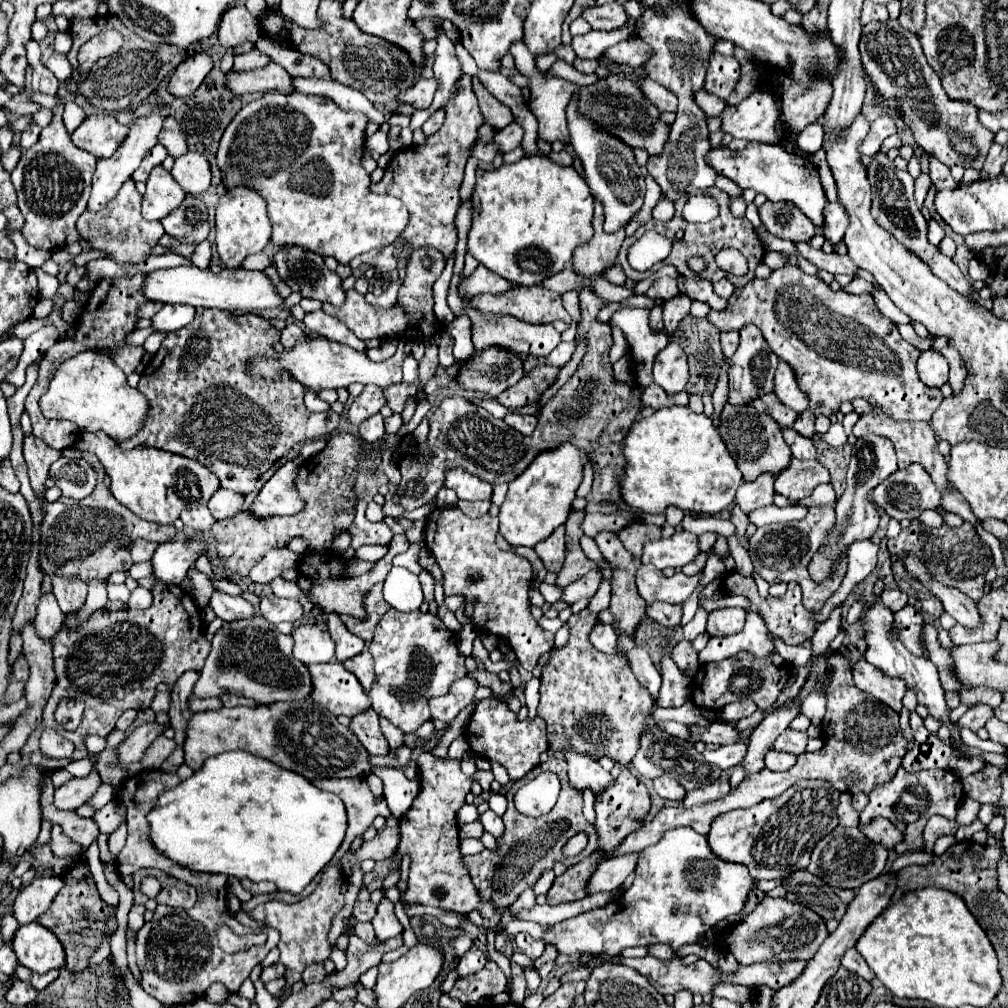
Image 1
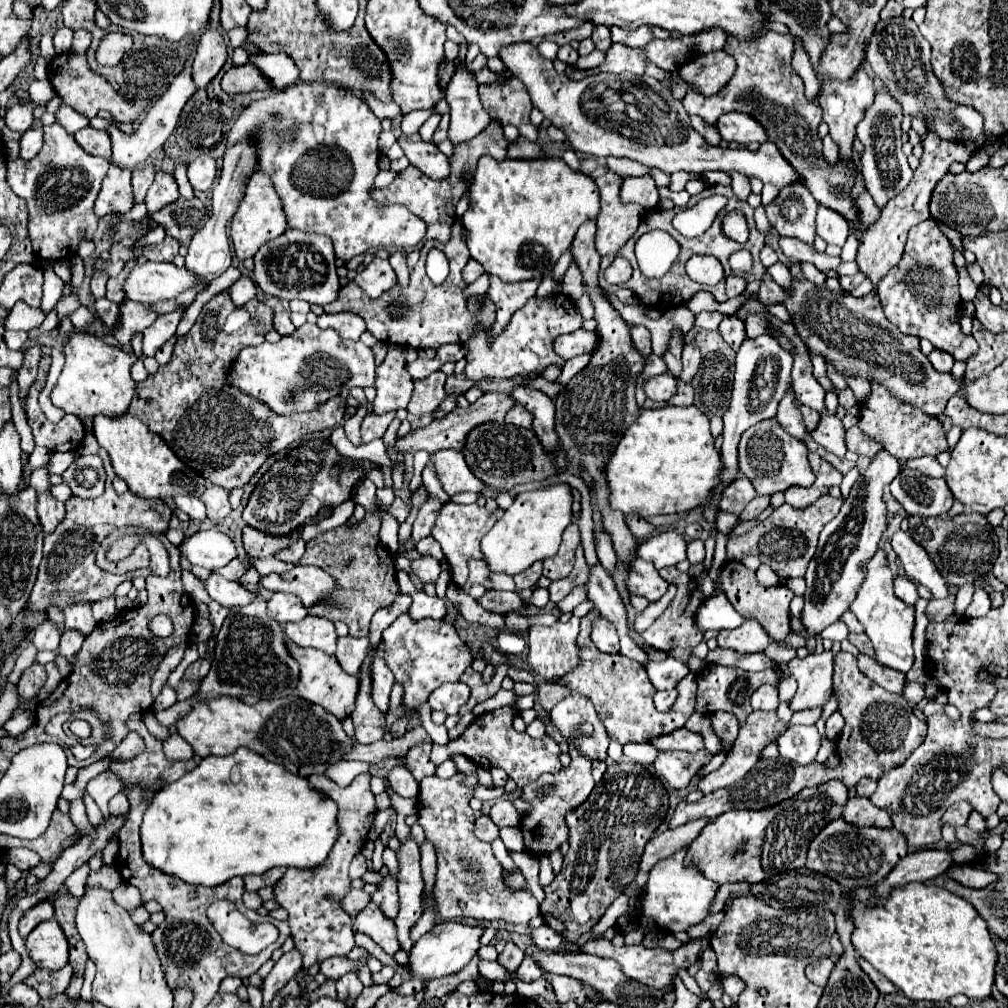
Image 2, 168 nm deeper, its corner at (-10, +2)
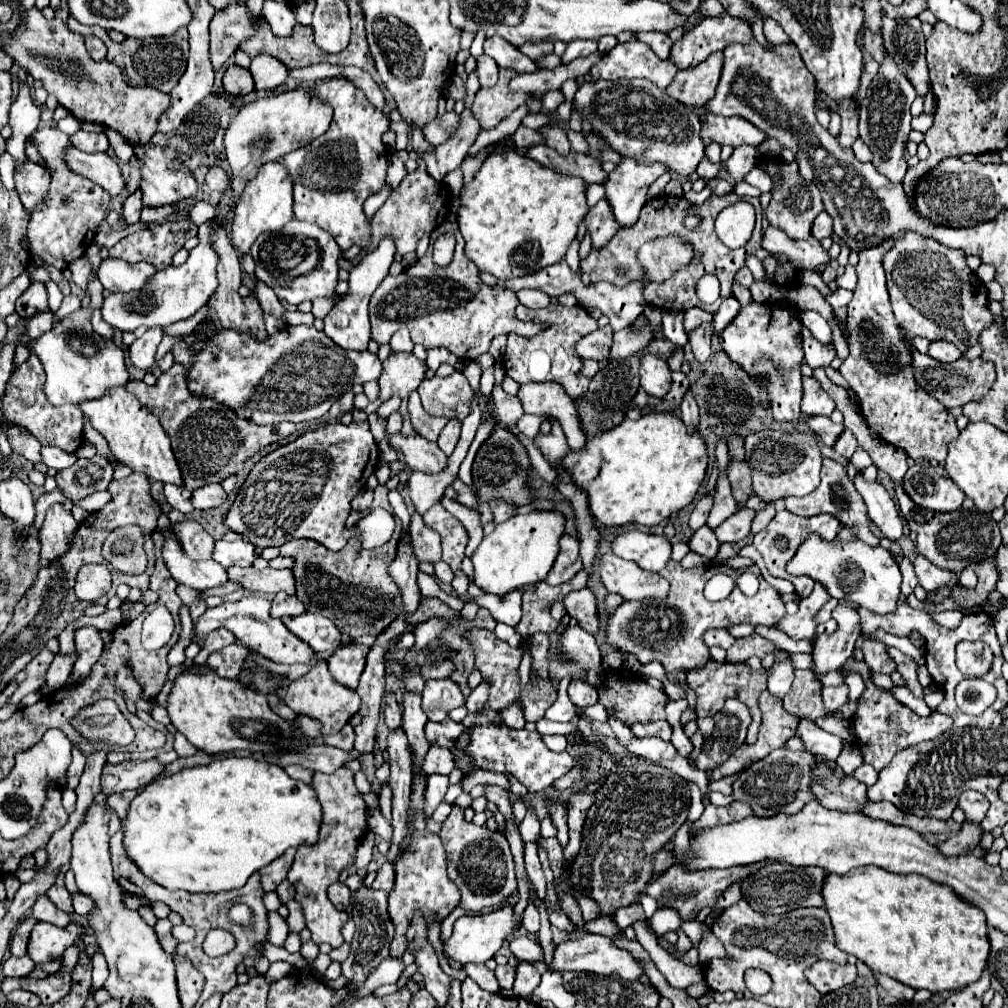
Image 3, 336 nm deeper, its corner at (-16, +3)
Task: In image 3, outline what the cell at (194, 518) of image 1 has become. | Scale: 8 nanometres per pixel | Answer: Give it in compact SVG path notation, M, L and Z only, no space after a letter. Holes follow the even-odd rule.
M164 485L164 495L168 499L168 505L172 509L178 509L182 513L192 513L192 493L188 489L176 487L176 485Z

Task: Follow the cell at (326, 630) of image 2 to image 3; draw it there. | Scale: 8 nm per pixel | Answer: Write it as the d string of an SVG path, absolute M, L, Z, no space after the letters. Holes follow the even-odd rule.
M302 613L298 617L284 617L284 625L308 643L314 651L336 651L342 643L342 633L320 613Z

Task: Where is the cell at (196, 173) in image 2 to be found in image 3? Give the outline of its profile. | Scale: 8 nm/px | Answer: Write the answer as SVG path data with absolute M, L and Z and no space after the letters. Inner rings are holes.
M214 165L214 167L208 169L204 183L206 183L206 187L210 191L226 191L228 185L230 185L230 179L228 179L228 175L226 175L226 171L222 167Z

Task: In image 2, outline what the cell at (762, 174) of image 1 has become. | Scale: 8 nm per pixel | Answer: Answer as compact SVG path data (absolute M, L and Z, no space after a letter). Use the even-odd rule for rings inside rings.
M520 42L520 44L510 44L510 46L502 46L498 52L500 60L504 62L506 70L510 70L518 80L524 82L524 86L530 92L532 104L542 110L542 114L552 120L554 126L562 128L566 134L566 140L580 152L590 154L590 156L598 156L598 158L606 158L606 156L616 156L616 158L630 158L636 160L648 168L658 168L664 174L674 174L678 170L684 172L698 172L704 174L708 170L722 170L722 172L730 172L730 170L738 170L746 176L756 176L762 182L770 182L778 188L788 186L790 182L802 182L802 178L798 176L798 172L782 158L782 154L778 152L778 148L774 146L774 142L764 142L760 146L758 152L750 152L750 150L730 150L730 148L716 148L710 146L692 126L688 126L690 116L686 112L686 108L682 106L682 102L674 100L672 92L660 84L658 80L650 78L650 76L634 76L634 74L596 74L596 76L588 76L580 82L572 82L566 74L558 74L552 66L552 60L546 60L540 56L538 48L534 48L528 42Z

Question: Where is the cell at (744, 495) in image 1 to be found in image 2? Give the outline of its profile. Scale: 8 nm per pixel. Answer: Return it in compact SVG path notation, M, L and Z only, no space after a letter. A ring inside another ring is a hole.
M754 498L754 500L746 506L746 510L740 512L738 522L746 522L746 520L754 520L754 518L758 518L760 512L762 512L764 508L768 508L768 500L770 500L770 498Z

